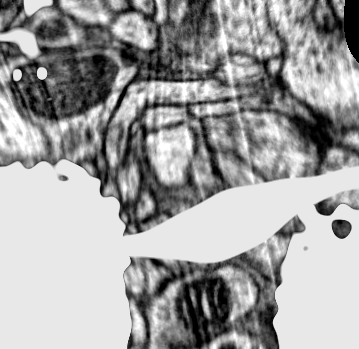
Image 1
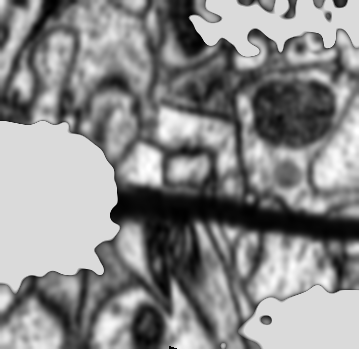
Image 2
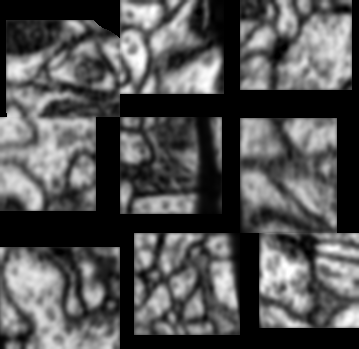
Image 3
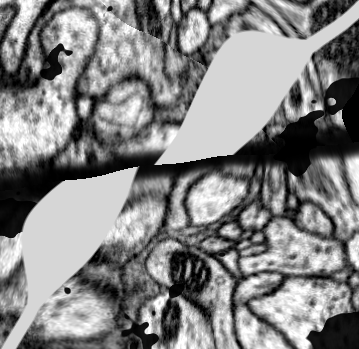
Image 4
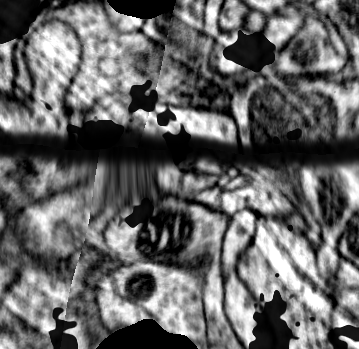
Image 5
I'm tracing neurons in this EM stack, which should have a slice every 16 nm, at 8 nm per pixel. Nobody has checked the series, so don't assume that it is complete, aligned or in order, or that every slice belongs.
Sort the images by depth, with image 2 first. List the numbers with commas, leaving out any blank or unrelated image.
2, 4, 1, 5, 3

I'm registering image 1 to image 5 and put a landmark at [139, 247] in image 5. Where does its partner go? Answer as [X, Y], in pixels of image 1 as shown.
[228, 307]

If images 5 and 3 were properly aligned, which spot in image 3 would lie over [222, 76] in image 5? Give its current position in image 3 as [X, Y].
[138, 167]

